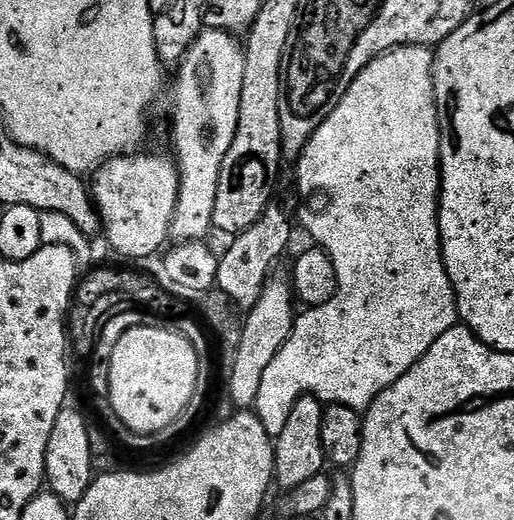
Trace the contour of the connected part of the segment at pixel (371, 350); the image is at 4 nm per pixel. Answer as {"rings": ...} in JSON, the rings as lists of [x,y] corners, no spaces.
{"rings":[[[405,44],[399,49],[384,52],[377,56],[362,72],[351,82],[351,86],[343,94],[343,98],[331,110],[331,114],[315,130],[315,134],[305,144],[301,155],[296,157],[297,176],[305,183],[305,200],[317,212],[325,212],[325,216],[305,216],[301,224],[313,235],[312,243],[325,249],[325,253],[332,258],[337,275],[337,295],[331,301],[333,316],[316,316],[316,311],[305,310],[293,321],[293,329],[283,342],[279,354],[271,358],[271,366],[267,366],[263,374],[263,383],[259,386],[259,398],[255,405],[255,414],[267,430],[271,438],[283,434],[283,425],[291,414],[291,406],[300,396],[314,396],[315,399],[331,404],[348,404],[350,406],[368,406],[372,404],[387,386],[399,382],[431,346],[447,330],[458,327],[457,299],[451,286],[451,278],[445,269],[443,254],[441,253],[441,235],[439,234],[439,214],[437,207],[441,205],[441,127],[437,117],[437,95],[433,85],[433,58],[434,53],[428,47],[419,44]]]}

